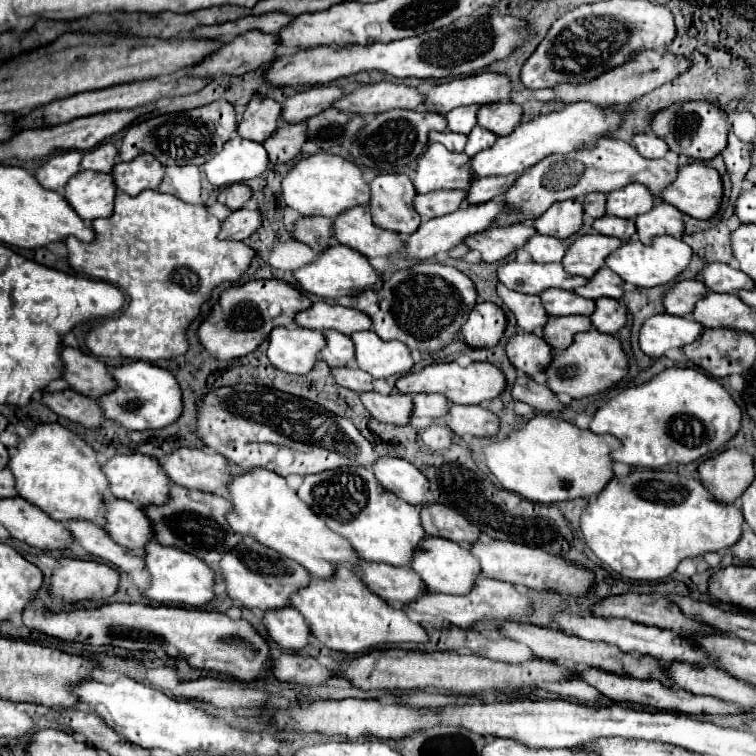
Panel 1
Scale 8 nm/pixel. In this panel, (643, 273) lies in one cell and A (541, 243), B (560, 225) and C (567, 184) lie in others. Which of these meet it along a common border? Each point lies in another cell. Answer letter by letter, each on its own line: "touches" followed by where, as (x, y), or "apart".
A: apart
B: apart
C: apart

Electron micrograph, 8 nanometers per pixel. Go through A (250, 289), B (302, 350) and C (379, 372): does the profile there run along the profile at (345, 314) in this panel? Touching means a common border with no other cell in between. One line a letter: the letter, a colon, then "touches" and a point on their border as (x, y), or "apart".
A: touches (299, 312)
B: touches (310, 328)
C: touches (360, 330)

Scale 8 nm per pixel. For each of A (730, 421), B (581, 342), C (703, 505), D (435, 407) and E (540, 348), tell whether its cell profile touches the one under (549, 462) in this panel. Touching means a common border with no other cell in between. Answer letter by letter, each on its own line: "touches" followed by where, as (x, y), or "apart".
A: touches (614, 436)
B: apart
C: touches (605, 486)
D: apart
E: apart

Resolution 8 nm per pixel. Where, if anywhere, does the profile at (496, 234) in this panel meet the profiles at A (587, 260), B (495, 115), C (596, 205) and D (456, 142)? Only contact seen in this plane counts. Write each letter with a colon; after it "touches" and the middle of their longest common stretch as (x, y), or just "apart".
A: apart
B: apart
C: apart
D: apart

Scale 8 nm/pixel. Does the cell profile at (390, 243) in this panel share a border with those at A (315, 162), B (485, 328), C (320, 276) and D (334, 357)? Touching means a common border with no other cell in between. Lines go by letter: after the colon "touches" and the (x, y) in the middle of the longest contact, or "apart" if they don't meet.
A: touches (350, 208)
B: apart
C: touches (353, 248)
D: apart

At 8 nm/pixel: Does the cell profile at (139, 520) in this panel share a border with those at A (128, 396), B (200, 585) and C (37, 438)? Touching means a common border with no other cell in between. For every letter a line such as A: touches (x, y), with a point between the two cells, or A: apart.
A: apart
B: touches (146, 545)
C: touches (105, 510)

